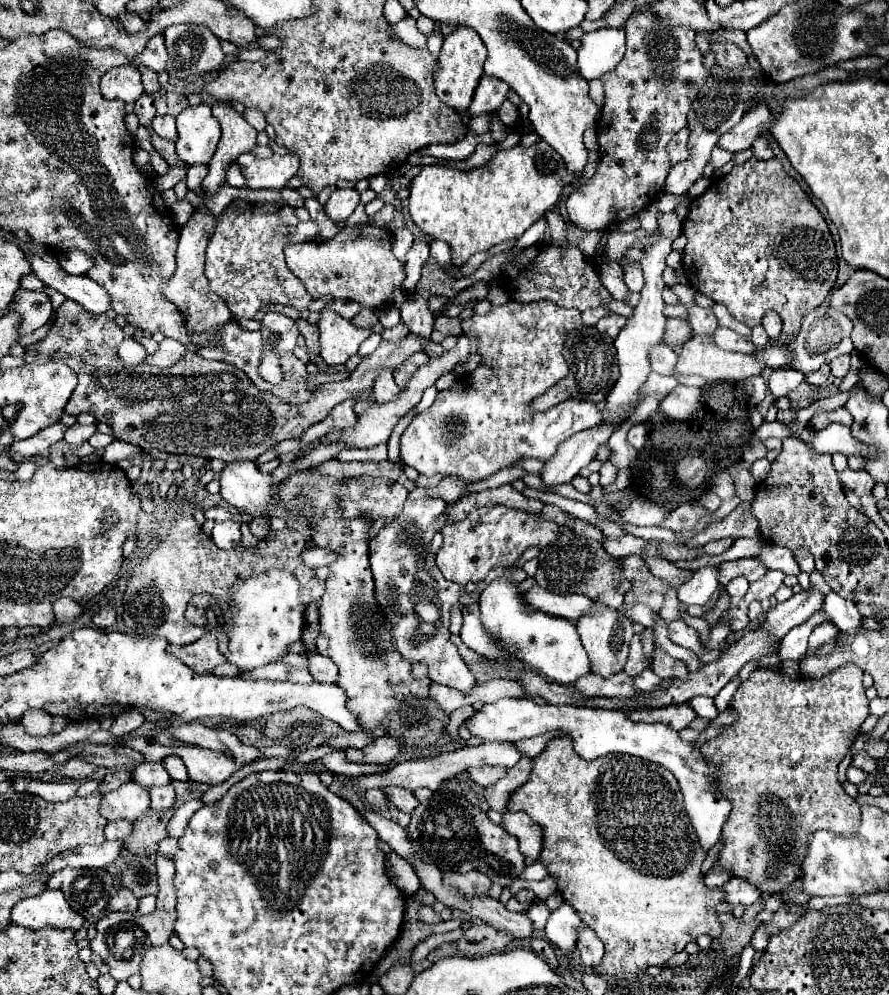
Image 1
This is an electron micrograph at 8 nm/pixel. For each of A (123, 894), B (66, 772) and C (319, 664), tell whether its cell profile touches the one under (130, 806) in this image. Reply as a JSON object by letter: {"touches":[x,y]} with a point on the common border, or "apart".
{"A":"apart","B":"apart","C":"apart"}

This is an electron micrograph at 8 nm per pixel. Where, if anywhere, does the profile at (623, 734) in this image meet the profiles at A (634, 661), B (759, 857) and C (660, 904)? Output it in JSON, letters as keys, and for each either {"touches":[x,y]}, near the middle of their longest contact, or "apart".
{"A":"apart","B":{"touches":[717,790]},"C":{"touches":[654,763]}}

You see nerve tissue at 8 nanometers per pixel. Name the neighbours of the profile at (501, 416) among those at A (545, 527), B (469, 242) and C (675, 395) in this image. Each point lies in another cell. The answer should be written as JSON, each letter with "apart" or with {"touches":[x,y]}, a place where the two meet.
{"A":"apart","B":"apart","C":"apart"}

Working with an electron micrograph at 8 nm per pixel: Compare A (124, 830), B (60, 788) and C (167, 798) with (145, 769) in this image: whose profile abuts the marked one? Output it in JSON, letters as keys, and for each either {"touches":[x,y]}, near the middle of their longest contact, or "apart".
{"A":"apart","B":"apart","C":{"touches":[159,785]}}

